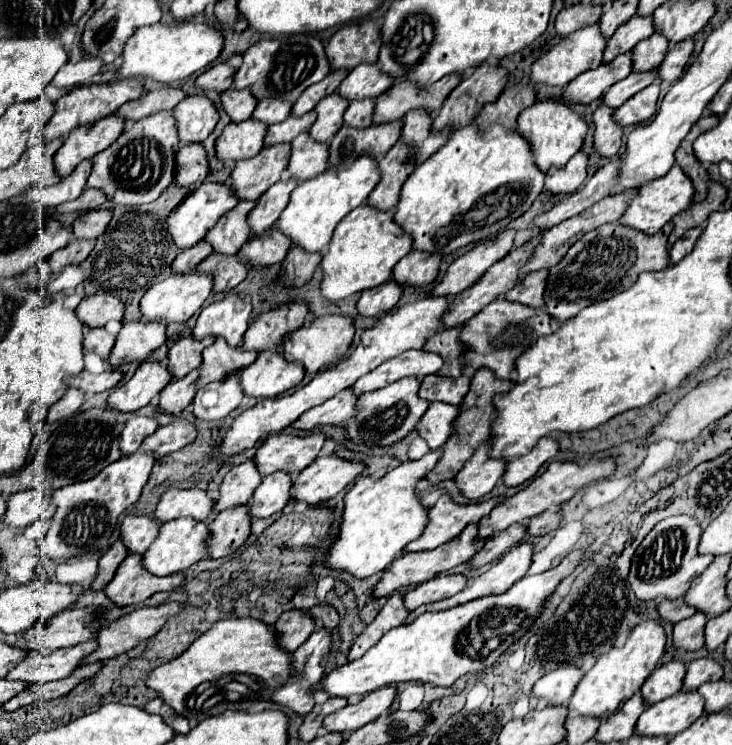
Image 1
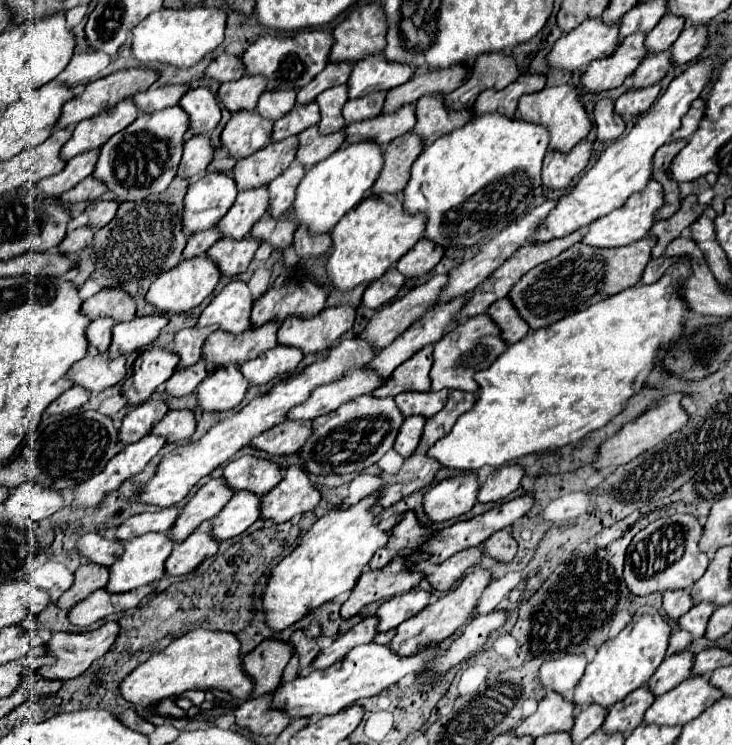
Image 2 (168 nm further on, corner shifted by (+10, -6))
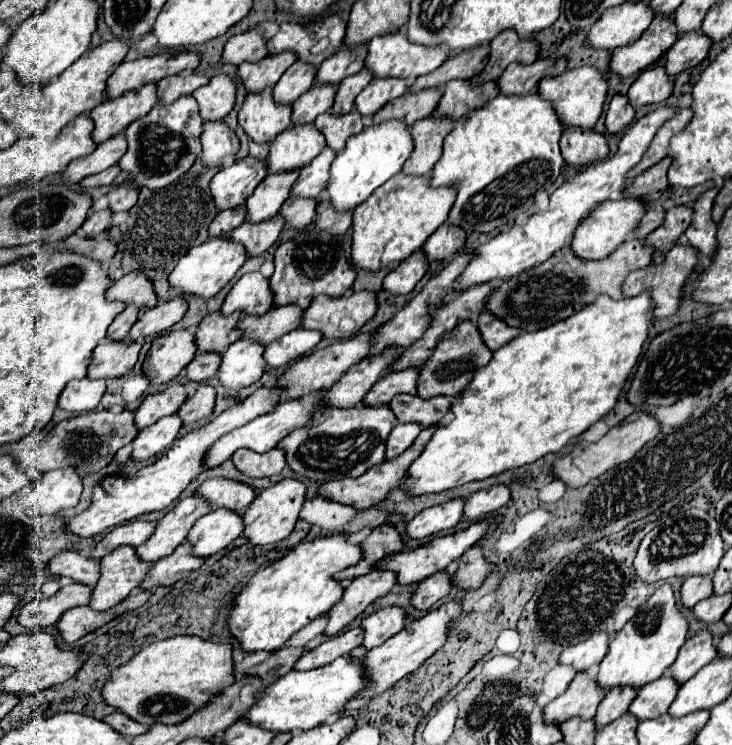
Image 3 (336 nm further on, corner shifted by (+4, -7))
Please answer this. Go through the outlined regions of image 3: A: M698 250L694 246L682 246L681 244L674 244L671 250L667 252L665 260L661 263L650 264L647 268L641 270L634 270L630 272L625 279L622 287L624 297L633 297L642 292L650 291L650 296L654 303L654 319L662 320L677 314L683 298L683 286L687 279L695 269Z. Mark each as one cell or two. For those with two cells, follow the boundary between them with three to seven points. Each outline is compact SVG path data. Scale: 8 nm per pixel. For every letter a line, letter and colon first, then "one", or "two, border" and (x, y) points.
A: one

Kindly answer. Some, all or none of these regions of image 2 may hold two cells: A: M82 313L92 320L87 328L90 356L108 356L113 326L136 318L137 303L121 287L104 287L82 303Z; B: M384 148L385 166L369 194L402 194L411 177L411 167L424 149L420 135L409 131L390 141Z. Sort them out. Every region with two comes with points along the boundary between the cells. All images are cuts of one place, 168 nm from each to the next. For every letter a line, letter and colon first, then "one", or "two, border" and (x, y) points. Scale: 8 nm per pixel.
A: two, border (92, 320), (97, 317), (111, 316), (117, 322)
B: one

